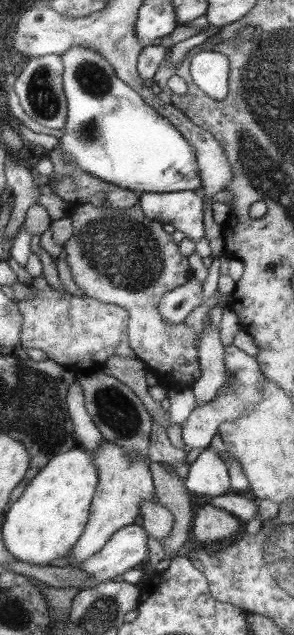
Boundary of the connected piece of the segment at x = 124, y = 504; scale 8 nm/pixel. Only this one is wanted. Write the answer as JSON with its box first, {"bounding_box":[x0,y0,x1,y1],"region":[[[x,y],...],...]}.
{"bounding_box":[70,438,155,567],"region":[[[104,438],[98,450],[92,450],[90,454],[92,463],[98,469],[99,486],[92,501],[91,521],[87,523],[83,537],[80,537],[70,553],[70,565],[73,567],[80,566],[84,560],[100,553],[118,530],[134,525],[140,515],[140,504],[152,500],[155,494],[154,476],[151,474],[149,462],[144,458],[128,456],[122,446],[112,444]]]}

